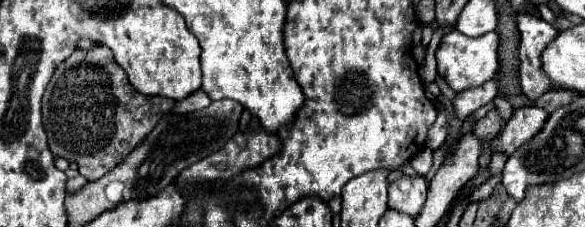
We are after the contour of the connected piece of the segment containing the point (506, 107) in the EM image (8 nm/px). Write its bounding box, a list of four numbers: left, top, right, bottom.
[494,94,513,128]

